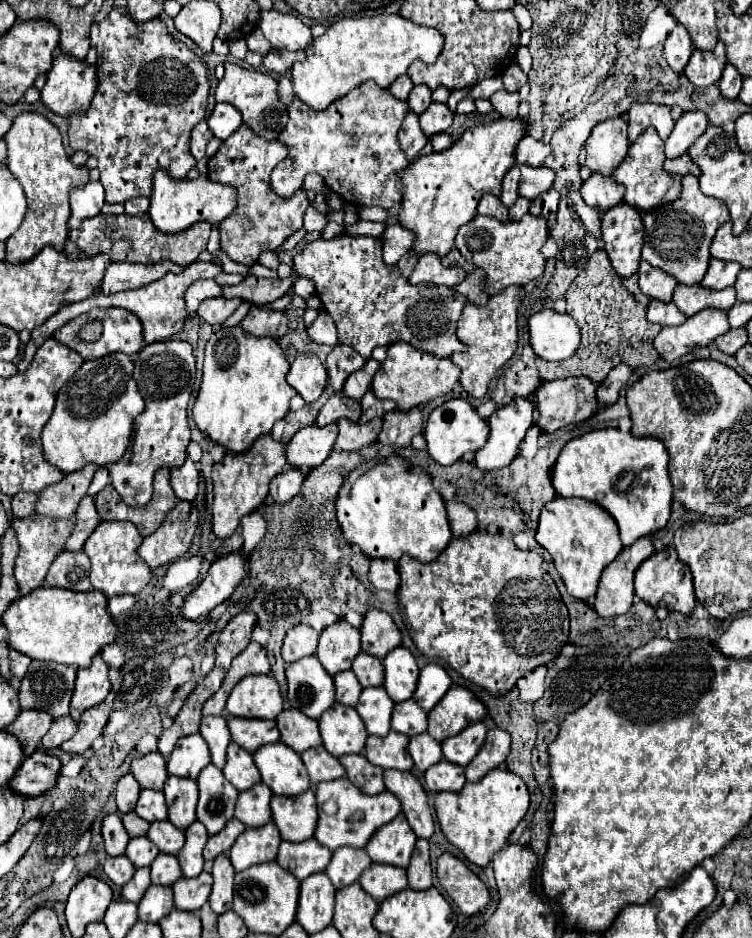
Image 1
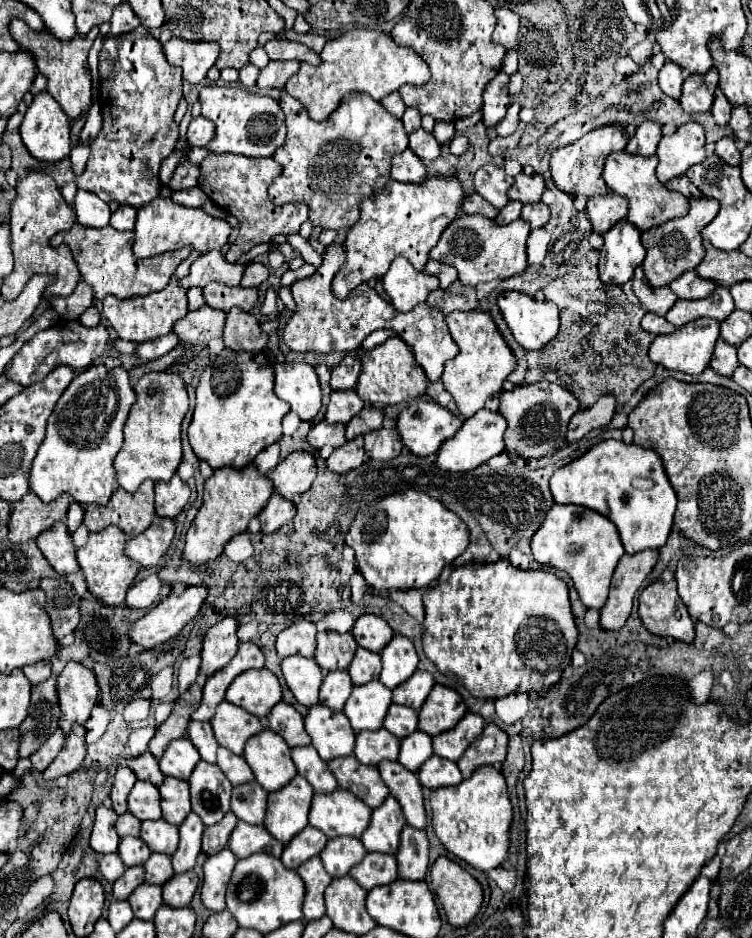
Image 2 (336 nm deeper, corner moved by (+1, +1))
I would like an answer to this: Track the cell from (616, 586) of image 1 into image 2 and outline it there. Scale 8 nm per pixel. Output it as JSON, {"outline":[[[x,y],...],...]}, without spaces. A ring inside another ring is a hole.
{"outline":[[[646,550],[646,552],[636,552],[634,556],[630,554],[624,554],[614,570],[614,576],[612,576],[612,586],[610,586],[610,596],[606,600],[606,604],[602,606],[600,610],[600,626],[604,630],[620,630],[626,622],[626,618],[630,616],[630,610],[632,610],[632,602],[634,602],[634,594],[638,592],[638,588],[642,586],[644,578],[648,576],[648,572],[654,568],[658,560],[658,550]]]}

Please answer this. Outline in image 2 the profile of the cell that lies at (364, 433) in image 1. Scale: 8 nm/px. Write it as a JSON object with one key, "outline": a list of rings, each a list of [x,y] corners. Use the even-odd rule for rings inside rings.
{"outline":[[[356,436],[354,440],[348,440],[344,446],[336,448],[330,458],[326,460],[326,466],[332,470],[332,472],[348,472],[348,470],[354,470],[358,468],[362,462],[366,460],[366,452],[362,448],[362,436]]]}

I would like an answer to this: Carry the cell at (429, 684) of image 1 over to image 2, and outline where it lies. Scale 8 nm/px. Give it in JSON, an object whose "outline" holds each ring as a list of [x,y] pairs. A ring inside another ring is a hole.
{"outline":[[[416,670],[414,676],[410,676],[410,680],[406,680],[402,686],[394,688],[394,702],[410,706],[418,712],[432,688],[434,688],[432,674],[426,670]]]}

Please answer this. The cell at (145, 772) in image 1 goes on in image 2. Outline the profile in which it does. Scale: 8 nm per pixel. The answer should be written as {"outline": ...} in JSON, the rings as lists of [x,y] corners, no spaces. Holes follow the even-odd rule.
{"outline":[[[144,752],[144,754],[136,756],[136,758],[130,758],[126,764],[136,774],[138,780],[148,780],[154,786],[160,786],[162,780],[164,780],[164,774],[158,768],[158,760],[150,752]]]}

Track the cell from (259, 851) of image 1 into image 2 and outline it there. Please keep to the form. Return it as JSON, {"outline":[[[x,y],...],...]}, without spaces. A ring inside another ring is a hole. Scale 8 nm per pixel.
{"outline":[[[238,822],[234,832],[230,834],[230,850],[238,856],[238,858],[248,858],[250,854],[256,852],[266,852],[270,856],[280,858],[282,854],[282,842],[274,840],[274,836],[270,836],[270,832],[264,826],[252,826],[246,822]]]}

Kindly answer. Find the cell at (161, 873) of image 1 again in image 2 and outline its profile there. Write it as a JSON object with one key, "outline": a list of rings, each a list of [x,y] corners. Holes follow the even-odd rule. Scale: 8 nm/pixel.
{"outline":[[[152,854],[146,864],[146,882],[148,884],[158,884],[162,886],[166,880],[170,880],[174,876],[174,868],[172,868],[172,860],[166,854]]]}

